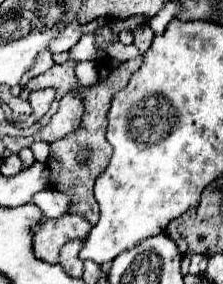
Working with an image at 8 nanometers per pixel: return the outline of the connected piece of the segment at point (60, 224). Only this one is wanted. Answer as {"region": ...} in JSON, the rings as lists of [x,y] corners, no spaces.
{"region":[[[65,214],[57,220],[45,220],[37,226],[33,236],[33,250],[37,258],[49,264],[57,264],[59,250],[65,242],[75,238],[85,238],[89,234],[89,224],[79,214]]]}

